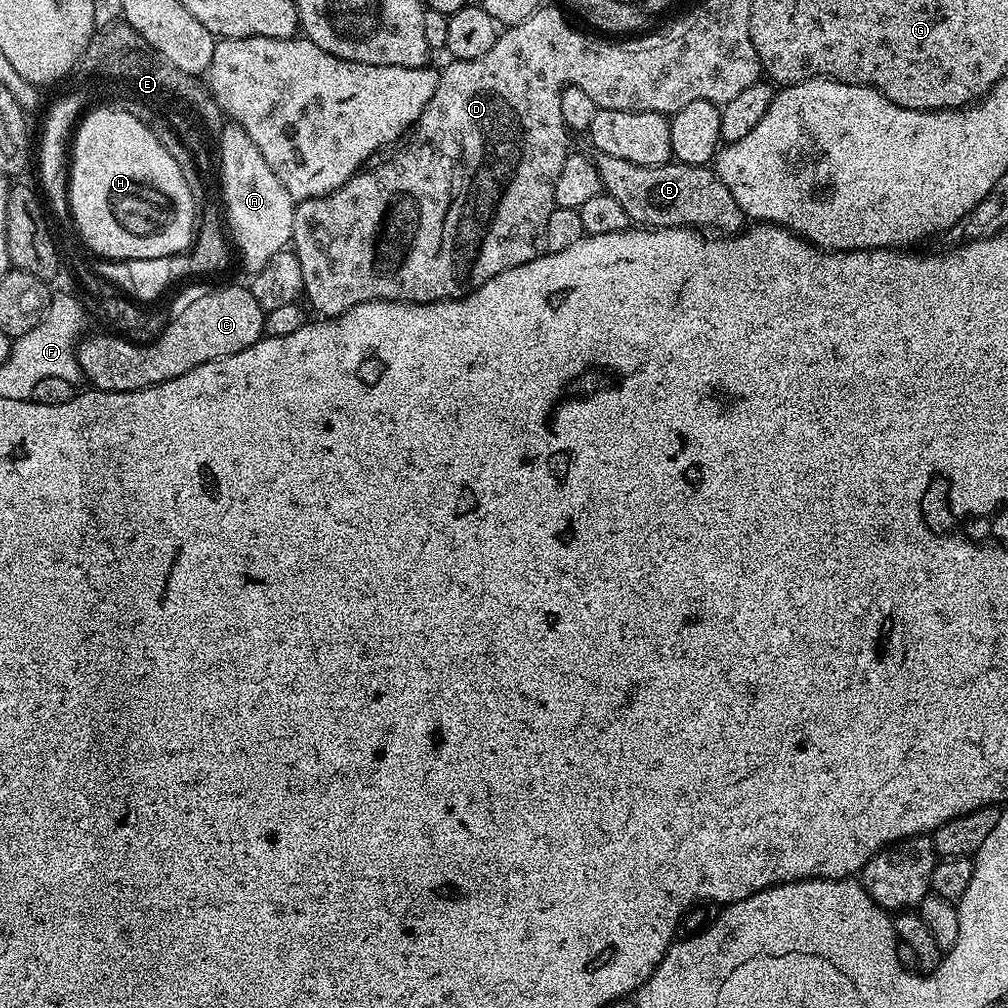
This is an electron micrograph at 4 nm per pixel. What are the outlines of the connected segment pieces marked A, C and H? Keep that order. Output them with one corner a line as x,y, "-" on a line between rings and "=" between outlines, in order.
225,123
220,139
220,192
224,195
222,216
231,243
240,251
240,260
248,274
255,274
292,243
296,204
282,182
266,166
262,150
250,142
250,134
237,124
=
206,284
199,290
193,286
182,289
173,298
172,309
167,309
166,323
155,340
134,344
115,334
85,335
79,341
76,357
81,373
92,383
89,385
102,392
133,392
178,378
207,360
238,354
257,344
264,336
265,310
258,306
251,287
239,288
236,284
213,287
=
119,106
108,107
93,107
79,121
71,141
71,223
76,223
85,246
100,258
179,257
187,253
198,224
197,197
192,196
178,163
155,133
134,114

